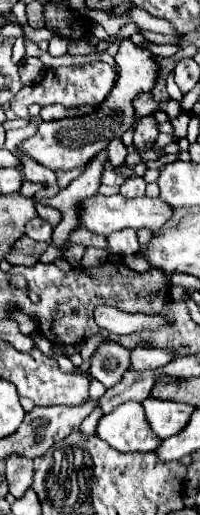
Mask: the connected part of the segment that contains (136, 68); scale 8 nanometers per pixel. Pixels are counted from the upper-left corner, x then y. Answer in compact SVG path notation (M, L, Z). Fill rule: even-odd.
M130 38L120 40L118 54L114 60L116 60L118 78L116 78L112 92L104 100L104 104L100 104L92 114L86 114L86 116L42 122L38 126L38 132L34 134L34 138L24 140L18 148L22 148L28 156L32 156L36 162L48 166L50 170L58 170L58 168L70 170L70 168L88 164L88 160L92 160L92 156L96 156L96 152L106 150L110 140L122 138L122 134L134 126L136 96L142 92L150 92L154 88L158 74L160 74L160 64L156 62L156 58L150 50L138 48Z

